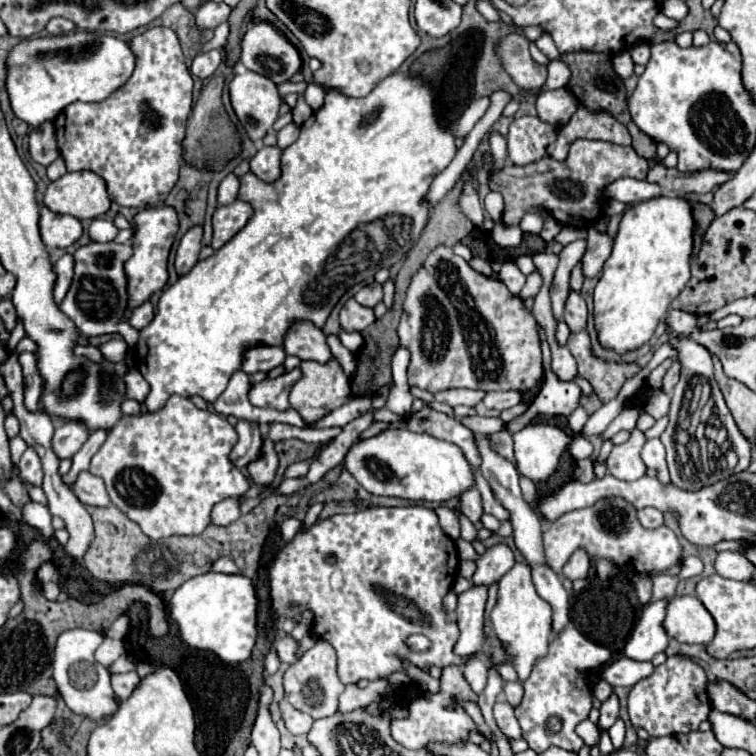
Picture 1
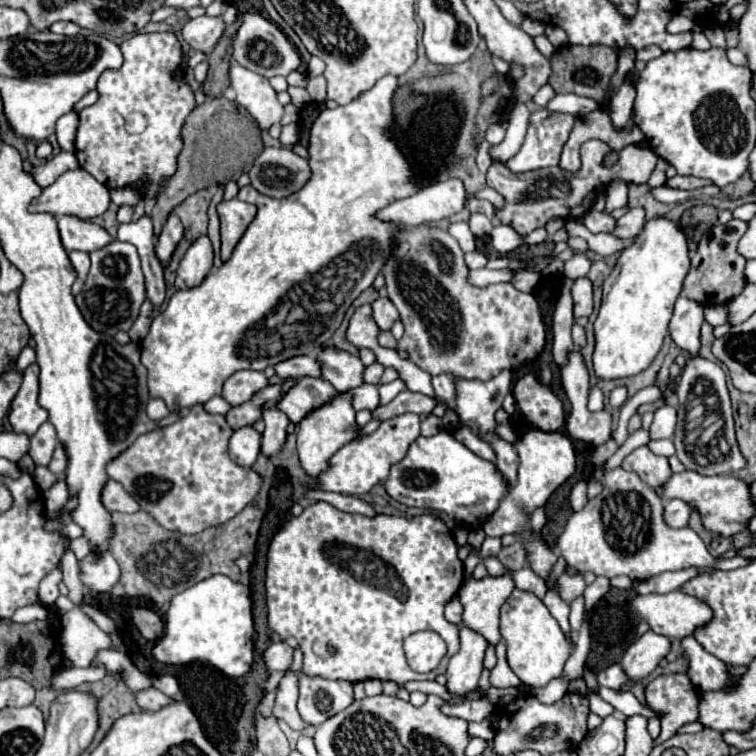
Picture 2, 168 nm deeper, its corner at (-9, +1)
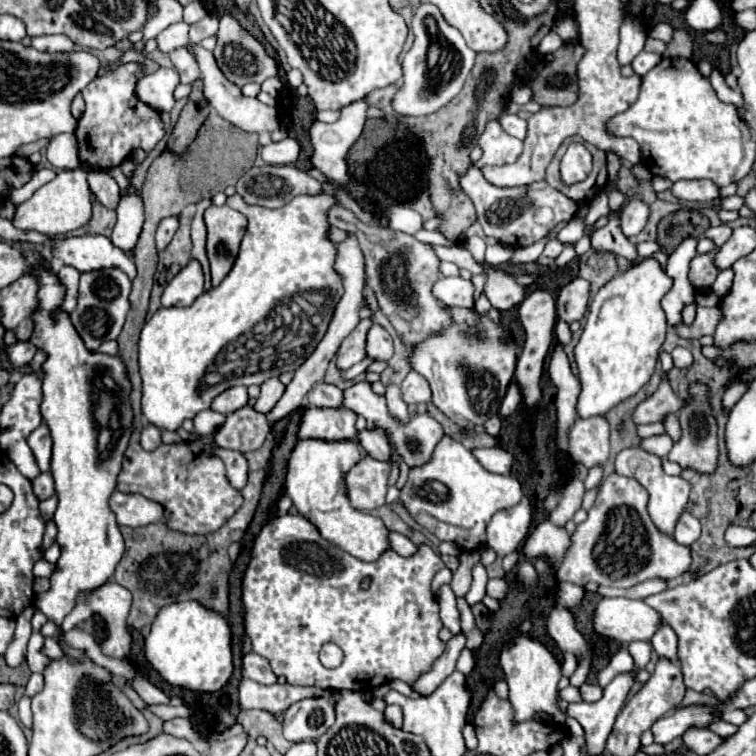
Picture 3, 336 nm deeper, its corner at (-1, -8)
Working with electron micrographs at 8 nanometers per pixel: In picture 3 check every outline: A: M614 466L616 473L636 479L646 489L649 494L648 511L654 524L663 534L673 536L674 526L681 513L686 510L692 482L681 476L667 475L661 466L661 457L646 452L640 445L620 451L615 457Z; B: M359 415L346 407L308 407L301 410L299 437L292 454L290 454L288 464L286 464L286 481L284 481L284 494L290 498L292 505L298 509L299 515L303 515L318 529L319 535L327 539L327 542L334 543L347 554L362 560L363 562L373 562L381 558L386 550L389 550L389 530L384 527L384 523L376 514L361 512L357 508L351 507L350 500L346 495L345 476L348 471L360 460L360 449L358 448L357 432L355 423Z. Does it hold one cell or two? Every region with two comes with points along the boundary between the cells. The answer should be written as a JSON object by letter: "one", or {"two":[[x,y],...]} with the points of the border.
{"A":"one","B":{"two":[[356,438],[327,440],[308,437],[299,439]]}}

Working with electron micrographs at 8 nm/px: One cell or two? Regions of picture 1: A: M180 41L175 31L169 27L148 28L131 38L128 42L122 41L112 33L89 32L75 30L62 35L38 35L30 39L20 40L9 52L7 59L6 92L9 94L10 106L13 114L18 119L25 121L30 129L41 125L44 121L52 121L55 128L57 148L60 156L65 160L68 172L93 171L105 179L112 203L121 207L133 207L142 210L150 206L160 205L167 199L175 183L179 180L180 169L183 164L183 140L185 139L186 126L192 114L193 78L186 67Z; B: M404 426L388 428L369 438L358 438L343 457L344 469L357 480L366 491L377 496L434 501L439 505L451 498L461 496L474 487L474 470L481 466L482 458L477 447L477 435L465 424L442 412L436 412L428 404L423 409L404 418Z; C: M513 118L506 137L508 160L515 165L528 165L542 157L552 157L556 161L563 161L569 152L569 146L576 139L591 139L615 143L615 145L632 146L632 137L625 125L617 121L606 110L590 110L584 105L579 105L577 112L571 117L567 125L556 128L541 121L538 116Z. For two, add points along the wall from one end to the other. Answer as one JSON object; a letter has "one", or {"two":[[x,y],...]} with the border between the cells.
{"A":{"two":[[128,41],[136,60],[126,81],[97,102],[71,102],[52,122]]},"B":{"two":[[403,426],[415,432],[428,433],[437,438],[452,442],[474,469]]},"C":{"two":[[558,128],[556,137],[546,147],[547,155]]}}

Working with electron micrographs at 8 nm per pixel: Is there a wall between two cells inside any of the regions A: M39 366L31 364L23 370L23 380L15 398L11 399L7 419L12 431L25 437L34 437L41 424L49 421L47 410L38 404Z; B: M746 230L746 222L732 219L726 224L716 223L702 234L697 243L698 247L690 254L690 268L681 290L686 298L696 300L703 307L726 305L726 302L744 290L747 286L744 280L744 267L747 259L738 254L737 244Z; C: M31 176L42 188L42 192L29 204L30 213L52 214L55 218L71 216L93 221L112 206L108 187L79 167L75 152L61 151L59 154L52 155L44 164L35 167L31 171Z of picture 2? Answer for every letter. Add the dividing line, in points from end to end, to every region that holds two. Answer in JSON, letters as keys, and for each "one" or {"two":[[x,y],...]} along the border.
{"A":"one","B":"one","C":{"two":[[79,167],[67,169],[42,189]]}}

